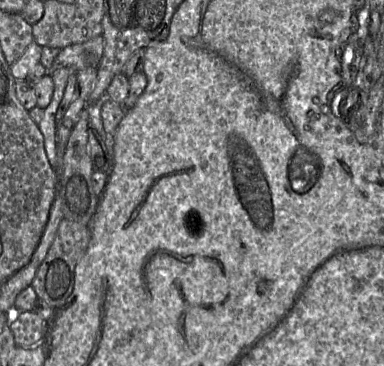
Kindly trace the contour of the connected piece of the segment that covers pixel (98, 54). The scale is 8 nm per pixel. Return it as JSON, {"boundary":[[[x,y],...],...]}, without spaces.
{"boundary":[[[101,35],[86,42],[69,45],[60,50],[47,74],[53,75],[60,68],[68,67],[77,72],[86,68],[98,68],[104,52],[104,37]]]}

